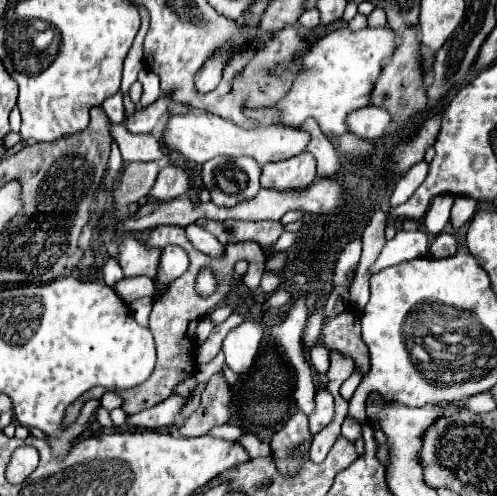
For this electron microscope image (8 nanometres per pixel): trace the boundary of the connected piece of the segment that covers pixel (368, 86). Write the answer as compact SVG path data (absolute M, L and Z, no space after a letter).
M343 26L327 34L325 38L317 40L313 48L305 56L301 56L305 72L299 76L299 80L293 82L291 92L281 100L281 104L277 104L277 112L247 110L247 114L263 126L281 120L291 128L301 126L307 118L315 118L325 136L345 136L349 134L349 130L345 128L345 120L349 112L355 112L371 104L373 86L381 76L385 62L395 52L395 40L397 34L387 26L379 26L379 28L367 26L357 32L353 32L349 26Z

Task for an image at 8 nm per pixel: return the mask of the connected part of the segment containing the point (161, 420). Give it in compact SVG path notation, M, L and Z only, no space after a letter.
M171 396L159 404L155 404L153 408L141 410L133 416L127 416L127 426L135 426L135 428L147 428L147 430L161 430L161 428L169 428L173 424L179 422L181 410L187 406L187 398L185 396Z

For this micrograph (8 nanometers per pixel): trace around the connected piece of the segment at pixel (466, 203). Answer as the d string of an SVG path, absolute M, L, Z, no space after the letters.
M457 196L451 208L451 224L453 228L461 228L477 210L477 200L471 196Z

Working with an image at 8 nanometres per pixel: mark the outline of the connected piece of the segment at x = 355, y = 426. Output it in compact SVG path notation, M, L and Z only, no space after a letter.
M347 416L347 418L345 418L345 422L343 422L343 426L341 426L341 434L343 434L349 442L353 442L353 444L355 444L355 440L363 436L363 434L361 434L361 424Z

